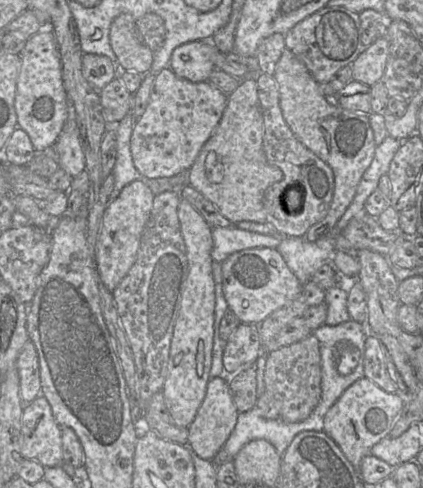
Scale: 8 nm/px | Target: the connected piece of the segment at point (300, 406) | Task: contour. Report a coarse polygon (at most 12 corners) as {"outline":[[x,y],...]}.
{"outline":[[312,334],[267,354],[265,389],[279,419],[300,422],[320,401]]}

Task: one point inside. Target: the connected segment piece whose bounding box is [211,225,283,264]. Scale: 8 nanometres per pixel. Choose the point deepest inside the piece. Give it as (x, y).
(226, 241)

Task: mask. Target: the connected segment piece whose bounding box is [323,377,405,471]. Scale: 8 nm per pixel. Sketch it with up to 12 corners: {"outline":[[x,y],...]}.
{"outline":[[362,377],[324,416],[355,470],[405,400]]}

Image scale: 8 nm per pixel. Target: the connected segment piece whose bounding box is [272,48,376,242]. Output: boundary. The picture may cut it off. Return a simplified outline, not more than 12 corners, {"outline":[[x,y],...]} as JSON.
{"outline":[[287,48],[272,76],[284,120],[327,163],[334,193],[316,242],[343,216],[373,160],[369,114],[329,105]]}

